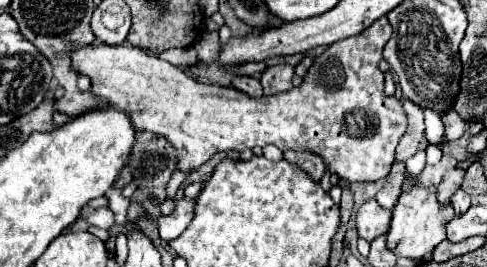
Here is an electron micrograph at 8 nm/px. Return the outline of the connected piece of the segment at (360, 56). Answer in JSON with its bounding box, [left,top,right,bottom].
[71,17,407,183]

